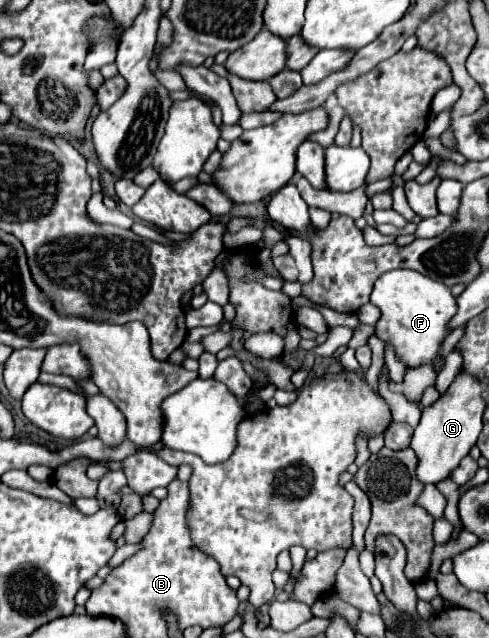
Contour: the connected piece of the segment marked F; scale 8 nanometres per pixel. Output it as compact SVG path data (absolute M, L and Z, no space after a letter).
M392 270L376 280L370 302L382 312L382 318L376 324L376 336L394 344L404 366L434 364L436 368L442 368L444 360L438 356L438 350L448 334L446 324L458 310L456 298L448 286L438 284L416 270Z

